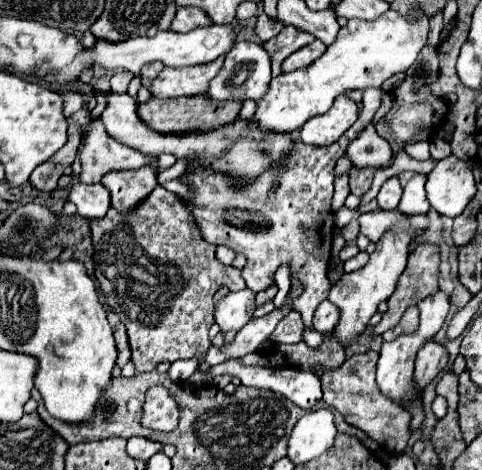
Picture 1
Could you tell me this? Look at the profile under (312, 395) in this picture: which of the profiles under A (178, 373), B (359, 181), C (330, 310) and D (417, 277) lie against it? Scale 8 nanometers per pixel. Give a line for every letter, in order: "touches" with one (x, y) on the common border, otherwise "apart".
A: touches (191, 376)
B: apart
C: apart
D: apart

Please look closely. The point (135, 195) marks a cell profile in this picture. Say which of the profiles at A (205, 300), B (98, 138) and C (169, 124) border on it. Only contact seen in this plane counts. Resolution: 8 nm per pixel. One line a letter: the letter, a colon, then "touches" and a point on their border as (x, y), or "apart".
A: touches (136, 206)
B: touches (128, 171)
C: apart

